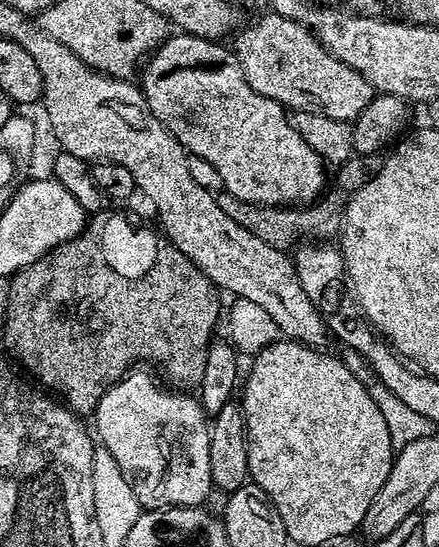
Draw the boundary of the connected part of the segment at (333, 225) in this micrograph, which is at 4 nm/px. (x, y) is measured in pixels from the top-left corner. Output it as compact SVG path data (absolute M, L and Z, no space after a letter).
M377 153L349 157L345 163L337 166L336 169L338 185L343 190L332 190L333 188L331 188L329 191L323 192L317 201L307 204L305 207L252 205L227 196L225 198L226 201L224 201L224 208L229 217L241 221L244 229L250 229L260 239L264 239L264 243L275 245L278 249L286 249L288 238L294 237L294 217L298 217L298 221L302 221L302 229L306 229L306 239L313 239L318 243L326 243L331 239L337 238L344 228L348 195L358 190L368 179L372 179L377 175L382 162L383 158Z

